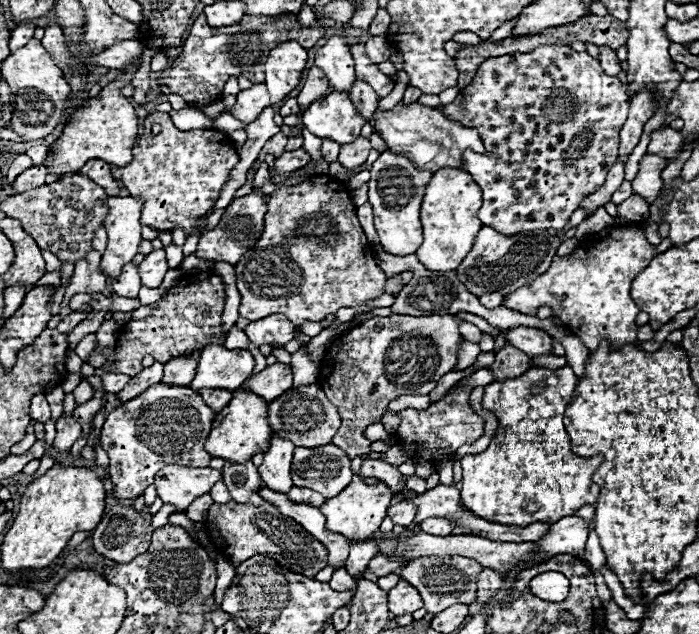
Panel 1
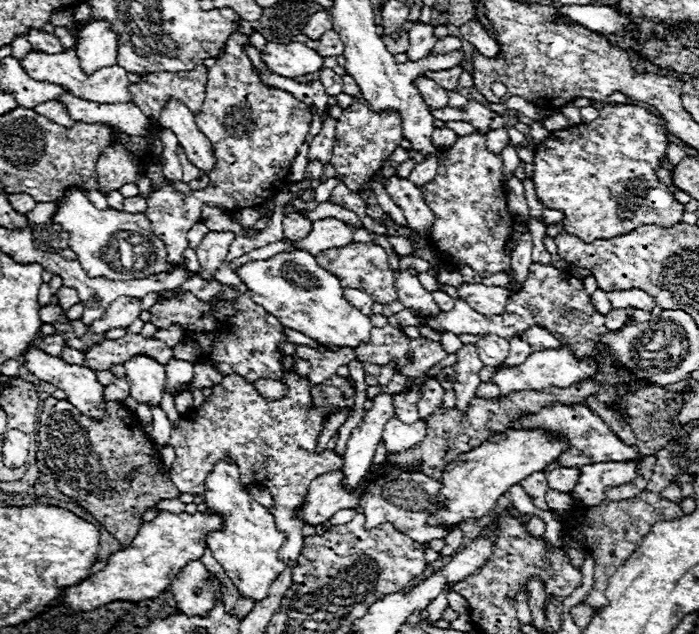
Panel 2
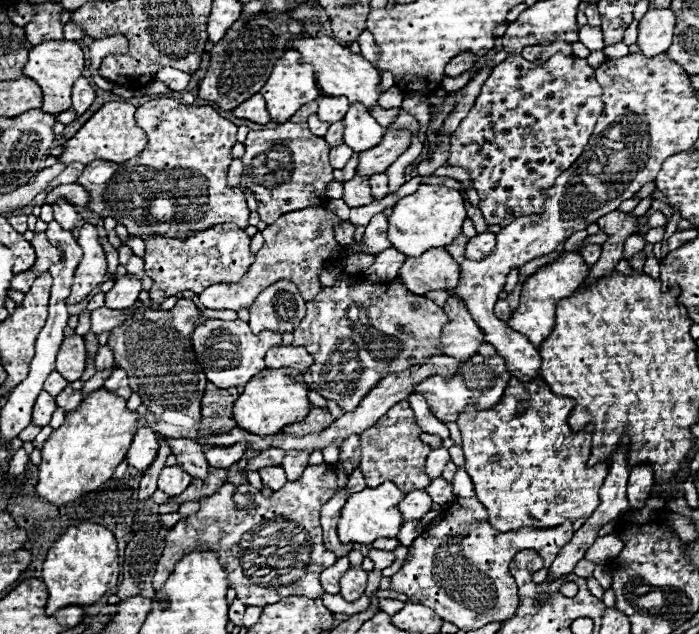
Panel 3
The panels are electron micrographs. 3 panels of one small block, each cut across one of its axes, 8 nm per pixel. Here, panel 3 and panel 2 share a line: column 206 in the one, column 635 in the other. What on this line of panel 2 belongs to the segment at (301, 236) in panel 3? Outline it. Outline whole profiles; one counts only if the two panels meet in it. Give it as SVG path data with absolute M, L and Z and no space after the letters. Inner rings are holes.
M630 288L630 290L614 290L614 292L606 292L608 294L608 300L612 304L612 308L640 308L640 310L646 310L650 312L656 302L654 298L650 298L644 290L638 290L638 288Z

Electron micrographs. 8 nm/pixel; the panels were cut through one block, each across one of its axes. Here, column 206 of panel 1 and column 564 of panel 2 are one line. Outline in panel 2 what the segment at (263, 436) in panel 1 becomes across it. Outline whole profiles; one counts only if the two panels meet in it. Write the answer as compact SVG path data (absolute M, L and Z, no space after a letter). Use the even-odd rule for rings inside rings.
M542 428L534 430L506 430L490 440L482 442L470 452L460 454L454 462L450 462L442 476L440 488L440 502L444 506L428 518L428 524L438 526L456 526L466 518L482 518L486 516L496 500L508 492L510 486L518 484L520 480L528 478L534 472L544 472L548 464L552 464L562 452L568 450L568 442L564 438L556 438L546 434Z

